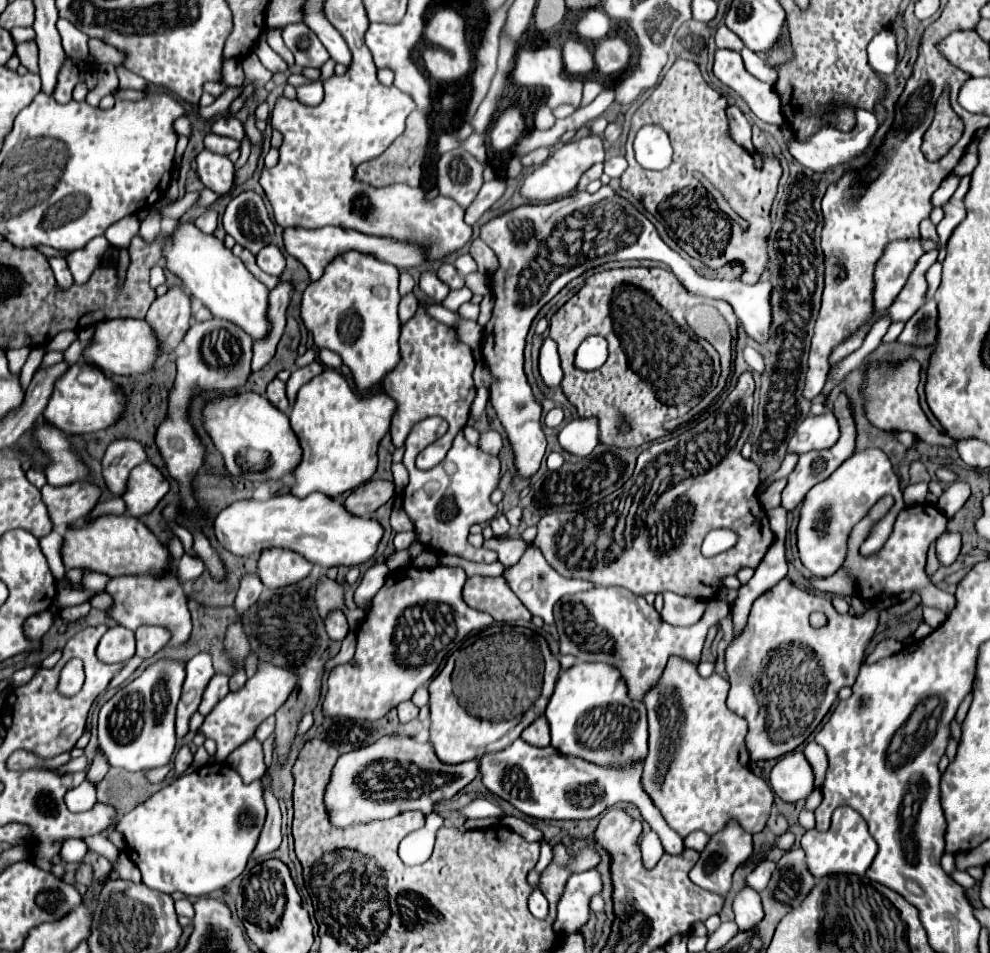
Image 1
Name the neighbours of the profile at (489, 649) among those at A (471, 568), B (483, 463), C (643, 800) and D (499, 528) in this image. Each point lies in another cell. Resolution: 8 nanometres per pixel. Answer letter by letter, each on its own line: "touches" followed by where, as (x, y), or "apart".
A: apart
B: apart
C: touches (501, 749)
D: apart

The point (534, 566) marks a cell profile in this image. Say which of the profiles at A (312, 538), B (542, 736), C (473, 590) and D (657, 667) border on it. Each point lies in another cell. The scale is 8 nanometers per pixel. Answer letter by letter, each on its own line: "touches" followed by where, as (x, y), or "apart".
A: apart
B: apart
C: touches (517, 596)
D: touches (568, 594)

